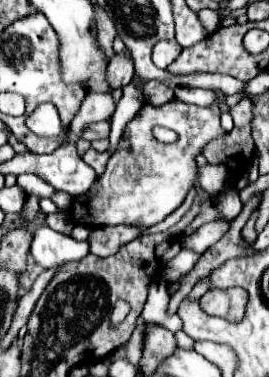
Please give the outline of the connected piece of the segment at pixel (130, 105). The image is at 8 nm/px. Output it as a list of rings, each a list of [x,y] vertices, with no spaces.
[[[134,83],[126,85],[122,89],[122,93],[124,93],[124,97],[118,101],[116,111],[110,119],[110,125],[112,125],[112,129],[110,129],[110,149],[116,147],[118,139],[122,137],[122,131],[124,131],[126,123],[130,123],[142,107],[142,91]]]

